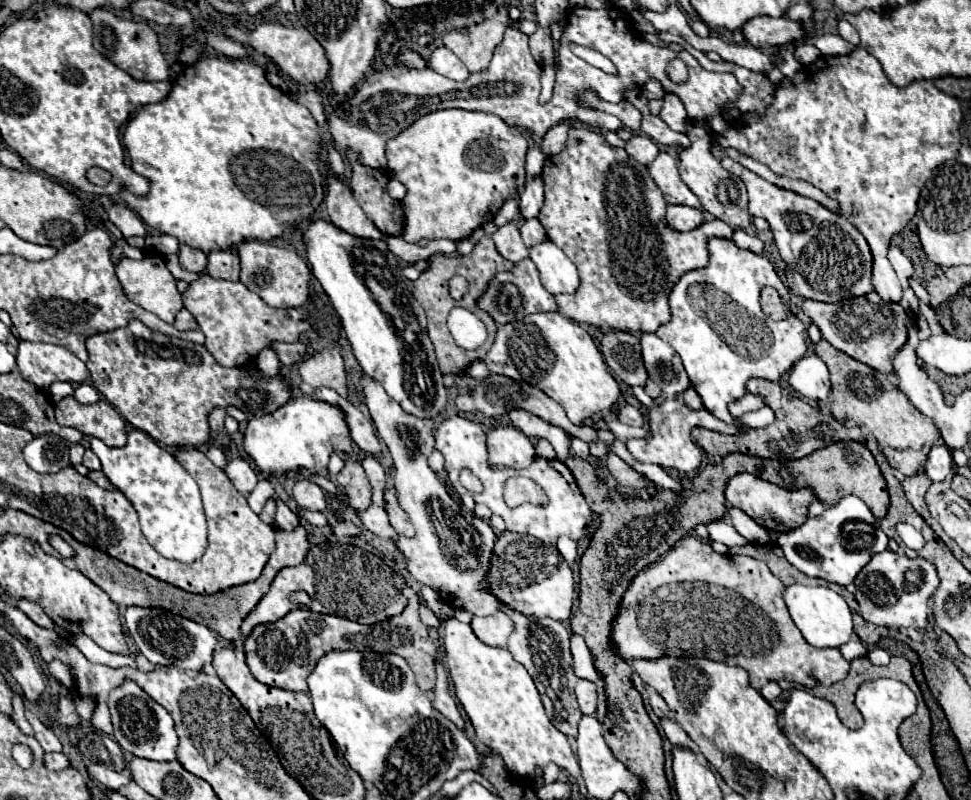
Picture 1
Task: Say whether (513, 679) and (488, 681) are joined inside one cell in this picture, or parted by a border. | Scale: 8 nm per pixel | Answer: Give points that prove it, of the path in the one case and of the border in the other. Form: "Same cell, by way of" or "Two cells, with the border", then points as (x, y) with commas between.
Same cell, by way of (501, 682)

